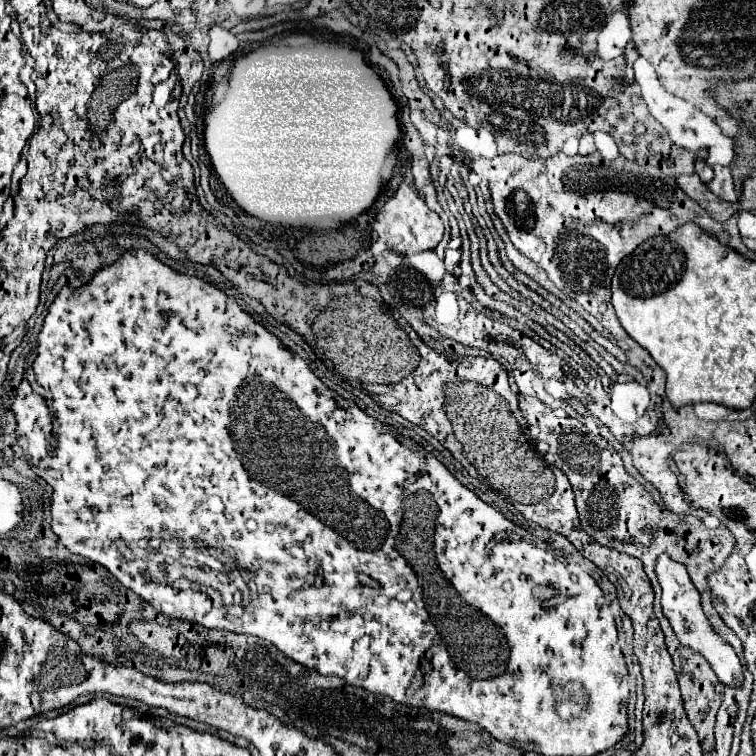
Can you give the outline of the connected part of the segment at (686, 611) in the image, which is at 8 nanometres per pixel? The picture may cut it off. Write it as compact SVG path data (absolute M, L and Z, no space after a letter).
M662 553L656 561L656 579L662 587L662 611L666 615L666 619L670 621L678 641L700 653L702 657L706 657L706 661L712 665L712 669L716 671L718 679L728 685L728 687L740 687L742 683L742 665L738 655L734 653L734 647L730 643L726 643L710 625L710 621L706 619L702 605L700 605L700 595L696 591L696 587L692 585L688 571L684 565L678 565L674 559L670 559L666 553Z

